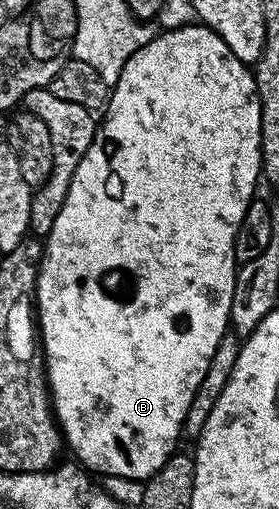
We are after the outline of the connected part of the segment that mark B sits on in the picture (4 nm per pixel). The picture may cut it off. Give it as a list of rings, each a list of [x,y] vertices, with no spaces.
[[[194,24],[183,25],[180,29],[171,29],[168,33],[160,32],[152,41],[145,43],[145,47],[138,49],[125,63],[117,83],[110,90],[109,100],[105,106],[105,112],[102,114],[104,117],[101,117],[101,124],[95,130],[93,143],[89,147],[89,151],[85,151],[85,159],[81,159],[81,163],[77,163],[77,171],[69,183],[69,195],[65,195],[65,207],[61,207],[61,215],[57,215],[57,223],[53,223],[53,227],[47,232],[43,261],[39,265],[39,278],[35,284],[34,304],[37,306],[37,329],[41,334],[41,357],[45,362],[47,383],[51,391],[51,404],[56,422],[61,430],[62,440],[65,442],[66,448],[68,445],[75,452],[76,458],[74,457],[74,460],[82,468],[95,475],[103,473],[104,478],[123,477],[126,481],[146,482],[147,478],[151,477],[176,452],[177,446],[175,444],[178,443],[179,437],[184,436],[183,424],[185,423],[185,415],[189,411],[189,403],[193,403],[193,395],[197,395],[197,387],[201,387],[201,379],[205,379],[205,371],[209,371],[209,363],[213,359],[213,351],[217,351],[217,343],[221,343],[221,339],[229,331],[231,319],[229,307],[233,303],[233,287],[235,286],[237,268],[235,236],[249,203],[256,196],[255,184],[260,184],[261,181],[263,168],[263,160],[261,159],[261,103],[255,96],[254,72],[245,62],[233,55],[233,51],[226,45],[225,40],[221,39],[221,35],[215,33],[205,24]]]

